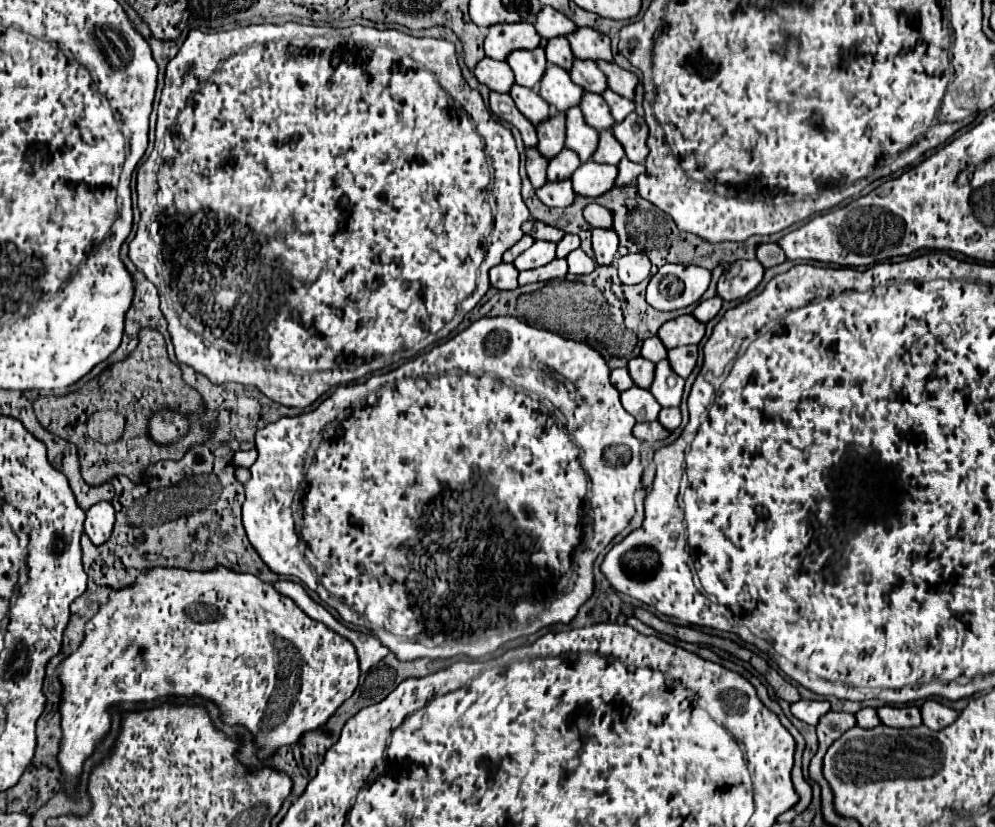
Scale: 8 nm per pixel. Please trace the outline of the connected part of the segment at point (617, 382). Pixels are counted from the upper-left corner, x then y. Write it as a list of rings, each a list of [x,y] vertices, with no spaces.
[[[616,368],[616,370],[612,370],[610,380],[612,380],[612,384],[614,384],[620,392],[622,392],[622,390],[628,390],[630,386],[634,386],[634,382],[632,382],[632,378],[630,378],[630,374],[628,374],[628,368]]]

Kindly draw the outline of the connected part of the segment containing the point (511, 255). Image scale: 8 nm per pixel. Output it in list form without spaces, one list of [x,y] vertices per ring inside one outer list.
[[[524,234],[524,238],[520,238],[510,250],[506,250],[504,262],[514,262],[514,258],[516,258],[518,254],[522,254],[524,250],[528,250],[532,244],[534,244],[534,238],[530,238],[530,234]]]

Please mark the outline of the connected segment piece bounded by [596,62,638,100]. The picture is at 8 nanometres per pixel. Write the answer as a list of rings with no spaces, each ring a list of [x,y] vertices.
[[[596,62],[596,64],[604,72],[610,90],[614,90],[624,98],[630,98],[630,100],[634,98],[634,88],[638,84],[638,78],[632,72],[620,68],[616,62]]]

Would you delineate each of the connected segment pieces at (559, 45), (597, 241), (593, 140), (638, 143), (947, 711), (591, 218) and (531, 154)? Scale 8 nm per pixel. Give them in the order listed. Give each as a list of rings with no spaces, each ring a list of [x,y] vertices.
[[[550,38],[544,50],[546,50],[546,60],[548,60],[550,64],[562,66],[564,70],[570,70],[570,68],[572,68],[574,54],[572,54],[570,44],[568,44],[566,38]]]
[[[614,228],[610,230],[592,230],[592,248],[596,264],[610,264],[618,250],[618,234]]]
[[[572,106],[566,112],[566,148],[574,150],[580,156],[580,160],[586,162],[592,158],[596,146],[598,146],[598,130],[586,126],[582,110],[578,106]]]
[[[628,114],[624,118],[624,122],[614,124],[612,134],[618,138],[618,142],[624,146],[626,156],[632,162],[644,162],[648,156],[648,146],[646,146],[646,138],[648,138],[648,126],[644,122],[642,116],[638,114]]]
[[[926,700],[920,706],[922,712],[922,722],[930,730],[942,730],[946,724],[952,724],[958,718],[958,712],[954,708],[948,708],[936,700]]]
[[[596,202],[584,206],[582,212],[584,212],[584,218],[590,222],[590,226],[594,226],[594,228],[610,228],[612,226],[612,214]]]
[[[526,148],[526,172],[534,188],[540,188],[546,182],[548,160],[536,148]]]

